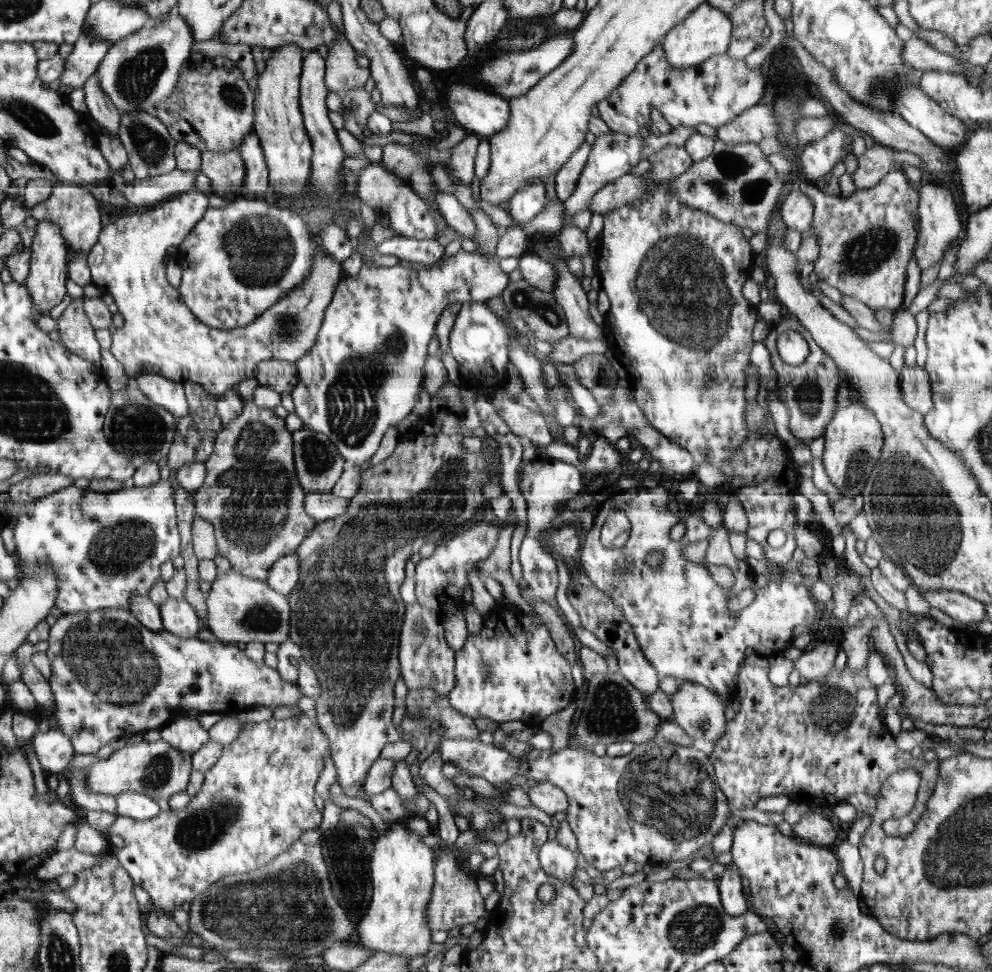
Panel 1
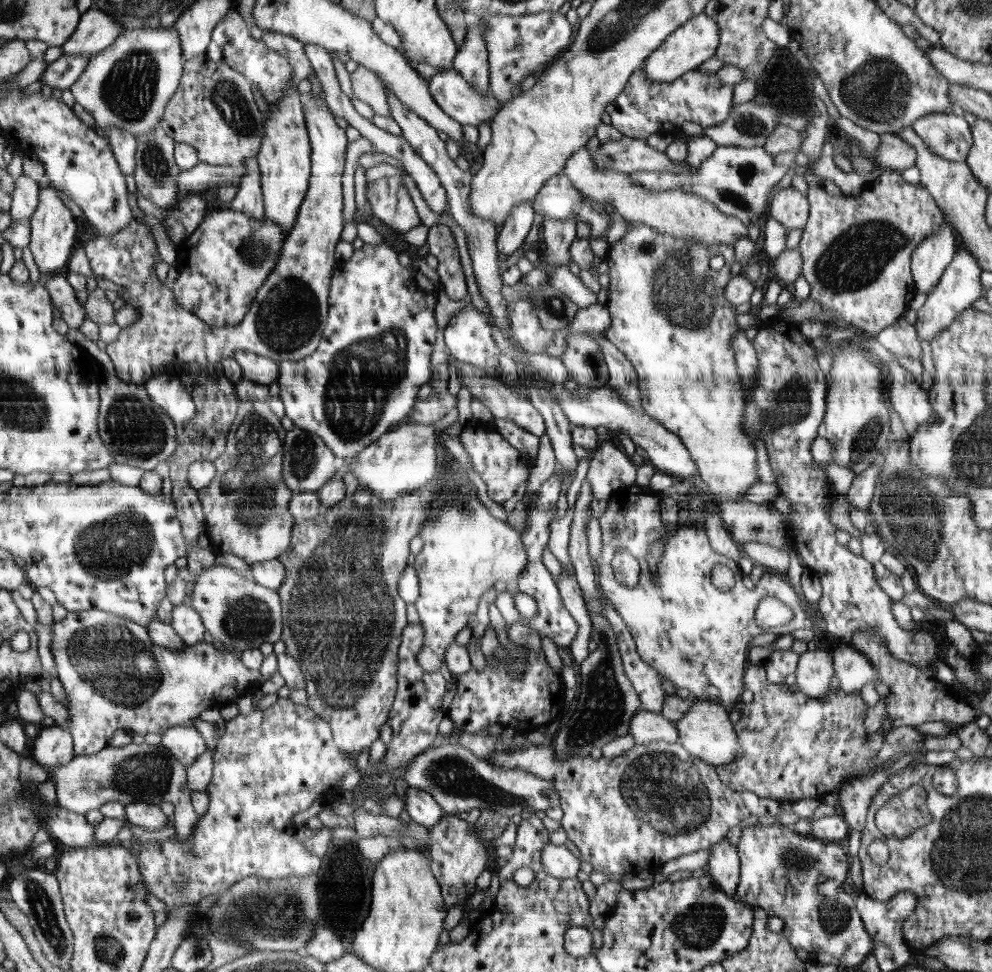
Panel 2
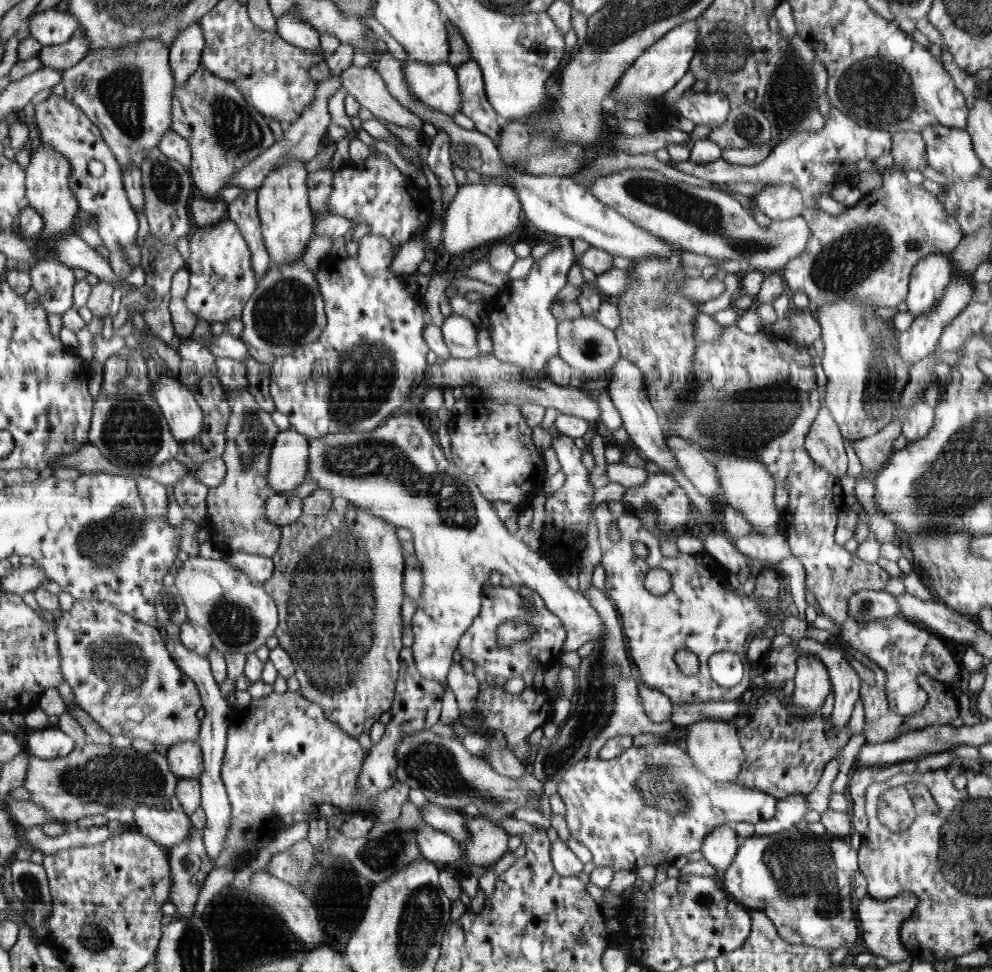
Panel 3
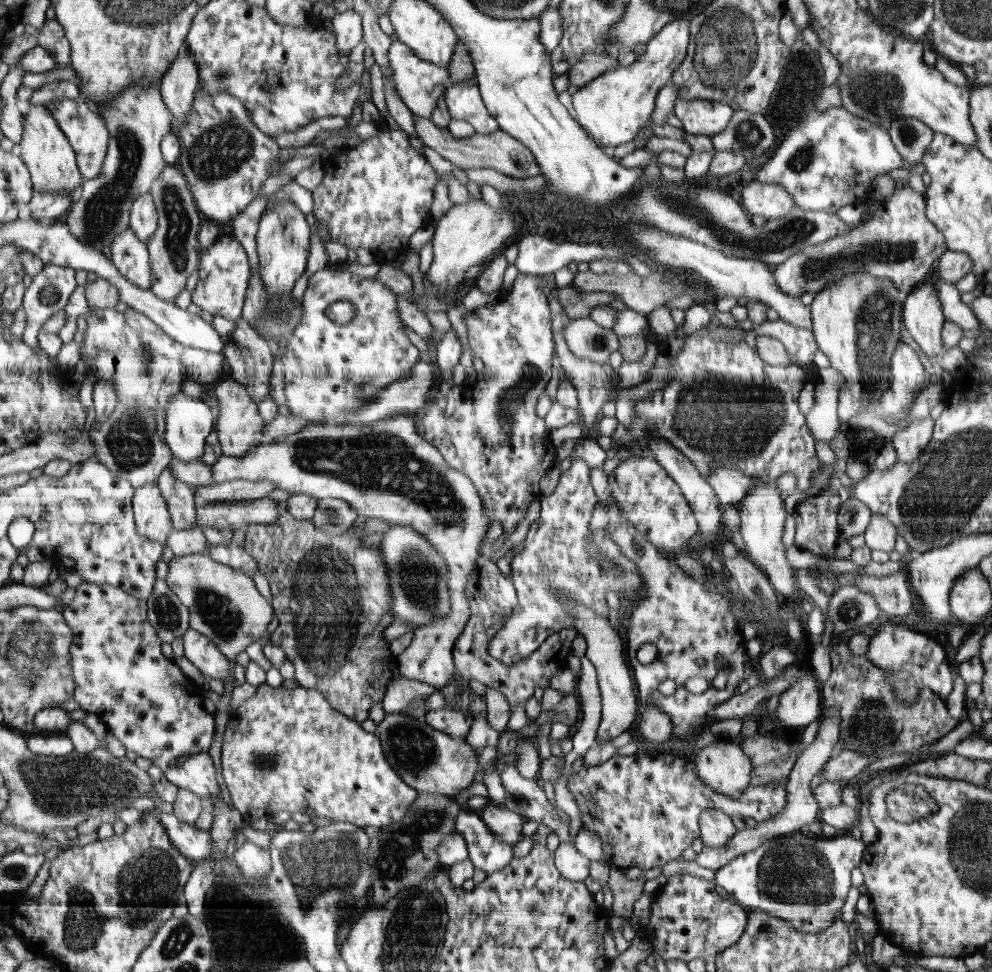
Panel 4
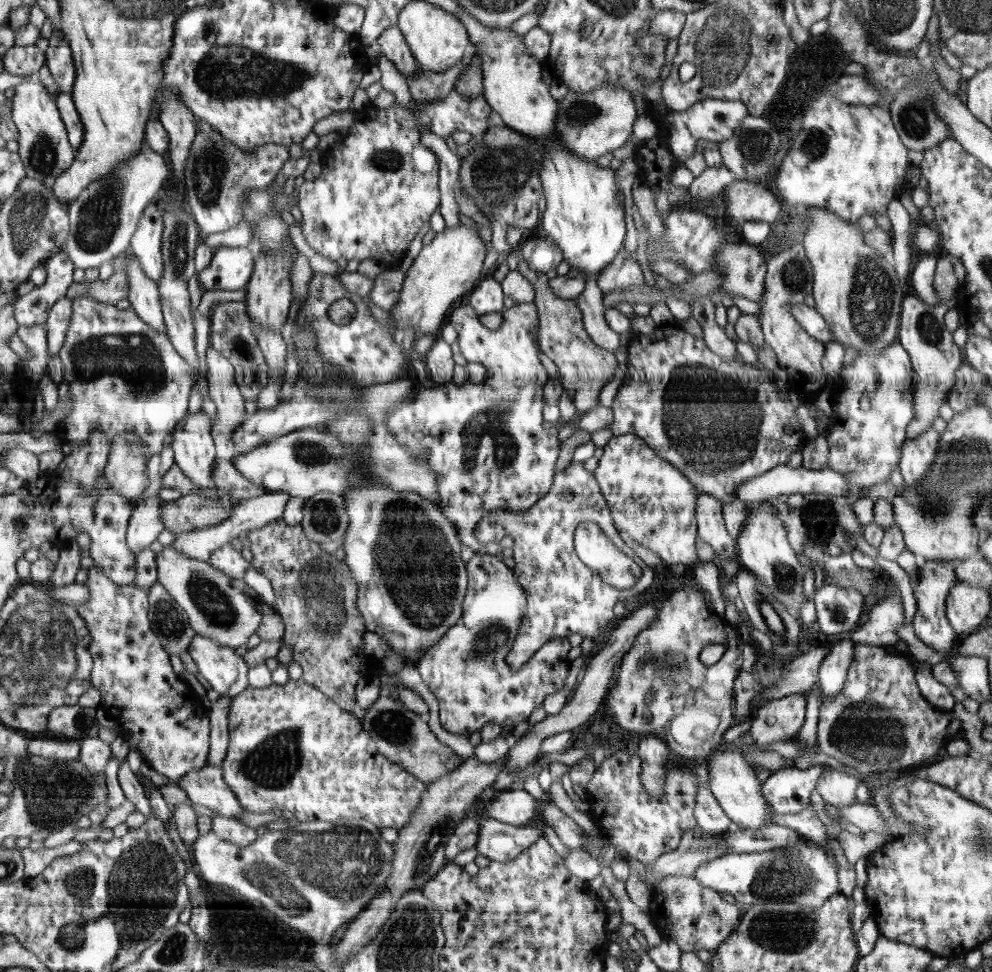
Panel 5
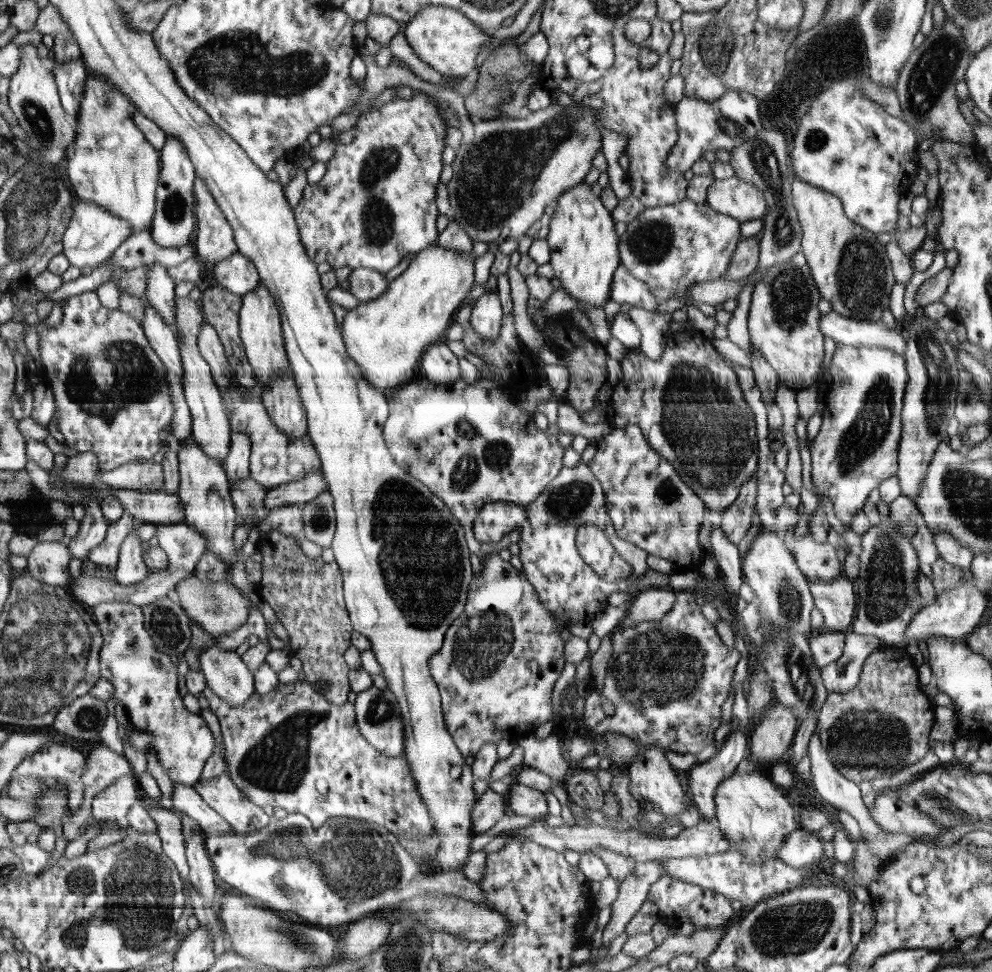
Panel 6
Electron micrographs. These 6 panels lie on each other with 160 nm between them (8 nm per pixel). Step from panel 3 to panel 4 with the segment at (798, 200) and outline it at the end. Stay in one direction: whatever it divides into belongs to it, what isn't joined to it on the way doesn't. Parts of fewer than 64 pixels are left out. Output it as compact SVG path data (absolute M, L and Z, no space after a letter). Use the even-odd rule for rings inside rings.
M754 181L745 186L741 192L743 209L748 215L758 214L767 221L788 214L795 206L793 196L785 188Z

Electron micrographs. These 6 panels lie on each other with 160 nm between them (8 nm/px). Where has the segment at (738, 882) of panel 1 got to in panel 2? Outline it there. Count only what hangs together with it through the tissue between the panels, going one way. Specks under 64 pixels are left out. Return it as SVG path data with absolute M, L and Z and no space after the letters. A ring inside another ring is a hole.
M720 839L711 846L707 863L710 866L709 874L716 879L724 892L729 897L736 896L736 887L741 877L737 848L728 839Z

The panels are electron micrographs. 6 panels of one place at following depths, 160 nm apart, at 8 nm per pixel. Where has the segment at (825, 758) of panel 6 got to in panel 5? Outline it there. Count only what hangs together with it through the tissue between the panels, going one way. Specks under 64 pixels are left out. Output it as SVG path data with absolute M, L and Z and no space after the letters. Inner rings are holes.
M824 765L822 767L823 771L815 788L822 799L835 807L852 806L856 803L856 788L862 779L835 770L830 765L826 765L825 769Z

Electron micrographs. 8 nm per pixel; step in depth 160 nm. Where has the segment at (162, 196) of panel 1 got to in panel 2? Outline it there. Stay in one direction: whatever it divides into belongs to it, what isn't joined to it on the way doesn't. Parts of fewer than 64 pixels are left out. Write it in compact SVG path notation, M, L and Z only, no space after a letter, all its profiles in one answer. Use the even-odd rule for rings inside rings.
M200 161L193 168L180 170L178 186L183 195L188 192L198 193L209 188L216 188L222 183L232 183L236 179L241 180L244 175L246 175L246 166L243 164L221 166Z

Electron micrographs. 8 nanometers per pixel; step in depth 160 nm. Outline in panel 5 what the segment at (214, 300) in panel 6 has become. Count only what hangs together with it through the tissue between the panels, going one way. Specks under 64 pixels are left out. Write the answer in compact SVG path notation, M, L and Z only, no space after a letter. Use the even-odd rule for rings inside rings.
M244 299L240 301L218 302L211 308L209 342L222 353L235 368L235 381L242 396L256 401L258 394L269 384L268 365L253 333L253 324L246 313Z

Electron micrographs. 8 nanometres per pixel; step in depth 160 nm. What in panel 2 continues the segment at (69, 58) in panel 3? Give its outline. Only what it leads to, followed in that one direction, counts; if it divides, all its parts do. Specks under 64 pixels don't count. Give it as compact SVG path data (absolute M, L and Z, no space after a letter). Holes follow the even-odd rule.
M95 7L90 8L82 14L79 27L72 34L68 42L62 45L63 57L90 58L105 50L124 33L124 26L118 25L111 16L108 16L104 11L98 10Z

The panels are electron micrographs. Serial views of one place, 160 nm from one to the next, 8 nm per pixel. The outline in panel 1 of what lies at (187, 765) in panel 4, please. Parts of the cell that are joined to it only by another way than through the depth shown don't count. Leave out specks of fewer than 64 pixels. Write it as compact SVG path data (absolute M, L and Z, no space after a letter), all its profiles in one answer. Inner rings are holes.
M176 718L164 730L160 731L161 738L171 743L180 751L195 753L203 748L210 740L210 734L202 727L198 719Z

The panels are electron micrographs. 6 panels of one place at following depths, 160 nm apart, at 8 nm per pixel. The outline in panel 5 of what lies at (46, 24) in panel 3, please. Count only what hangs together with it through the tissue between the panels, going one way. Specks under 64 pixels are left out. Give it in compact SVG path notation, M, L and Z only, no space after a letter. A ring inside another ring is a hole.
M53 31L45 51L46 64L50 74L60 85L58 93L73 93L76 81L75 62L71 47L61 31Z

